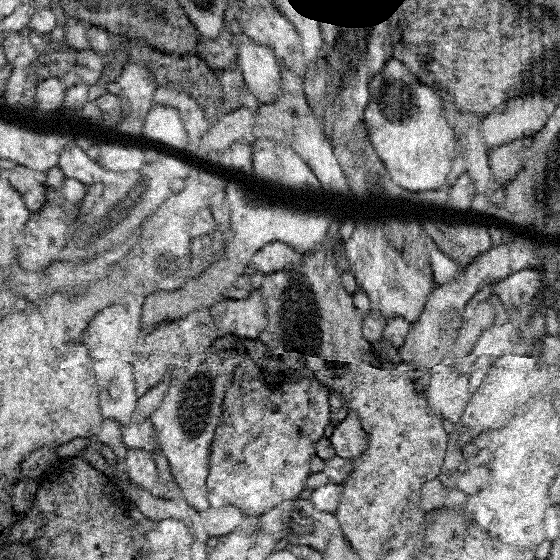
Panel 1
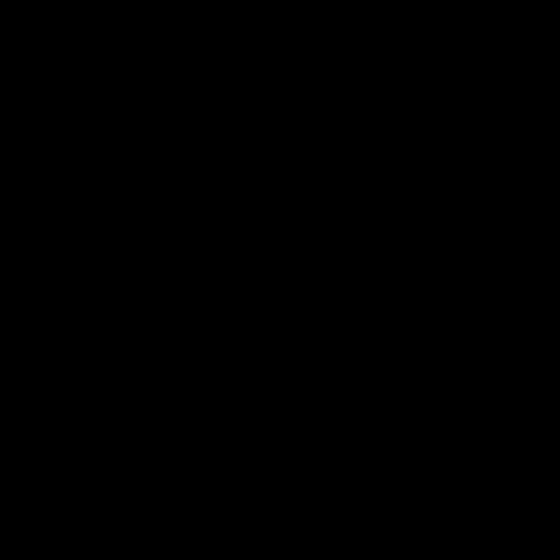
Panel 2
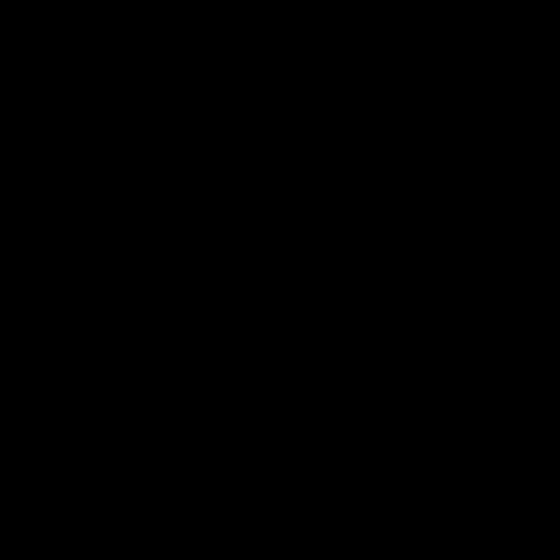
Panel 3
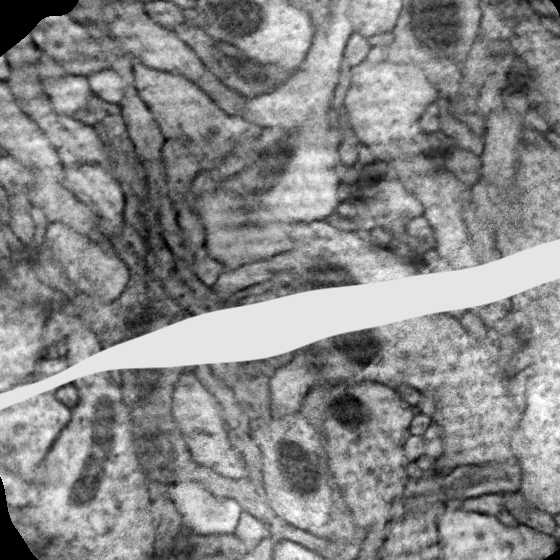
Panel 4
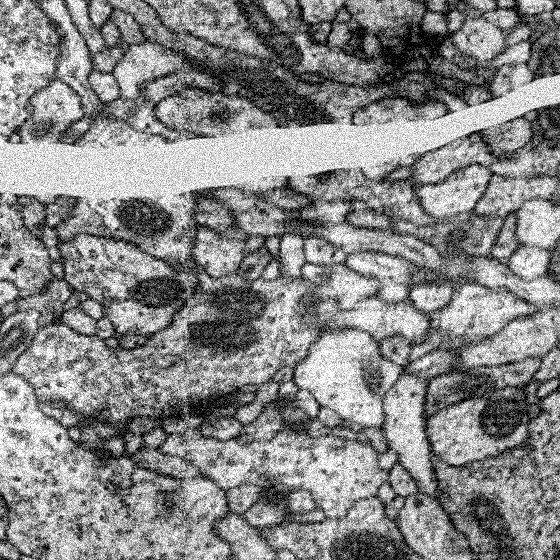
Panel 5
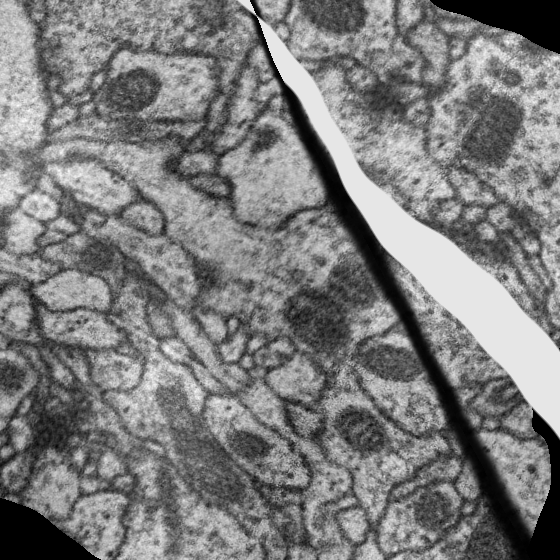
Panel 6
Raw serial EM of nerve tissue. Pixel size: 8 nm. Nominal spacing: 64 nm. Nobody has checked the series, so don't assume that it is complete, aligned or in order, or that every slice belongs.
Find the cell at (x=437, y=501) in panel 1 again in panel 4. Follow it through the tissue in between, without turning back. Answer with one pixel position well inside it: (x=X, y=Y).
(x=518, y=385)

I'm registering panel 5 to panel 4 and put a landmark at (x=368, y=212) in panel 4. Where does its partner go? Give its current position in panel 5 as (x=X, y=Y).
(x=272, y=402)

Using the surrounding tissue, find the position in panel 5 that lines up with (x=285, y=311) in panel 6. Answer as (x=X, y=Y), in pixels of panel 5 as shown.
(x=266, y=294)

